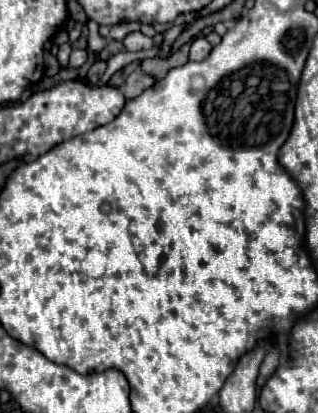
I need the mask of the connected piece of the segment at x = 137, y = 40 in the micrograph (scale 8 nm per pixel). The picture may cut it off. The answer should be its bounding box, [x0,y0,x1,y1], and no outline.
[124,32,152,52]

